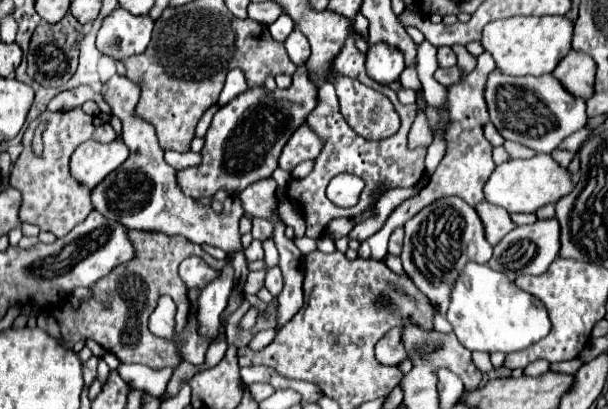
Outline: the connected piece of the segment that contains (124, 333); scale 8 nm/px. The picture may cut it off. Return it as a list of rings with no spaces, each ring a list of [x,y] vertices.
[[[130,230],[130,242],[134,246],[134,258],[122,266],[116,266],[110,274],[100,278],[92,288],[92,296],[82,300],[80,306],[74,306],[66,300],[54,310],[54,318],[60,324],[62,338],[68,344],[82,340],[94,340],[104,350],[112,352],[122,364],[144,364],[148,368],[160,370],[166,366],[178,366],[180,356],[175,344],[166,342],[164,338],[154,336],[148,330],[148,316],[152,314],[160,296],[170,296],[176,306],[178,314],[175,316],[176,331],[180,332],[188,320],[190,302],[186,284],[178,276],[178,266],[188,256],[200,256],[210,268],[220,270],[226,262],[214,260],[208,256],[202,246],[182,238],[182,236],[168,236],[162,232],[144,232],[144,230]]]

